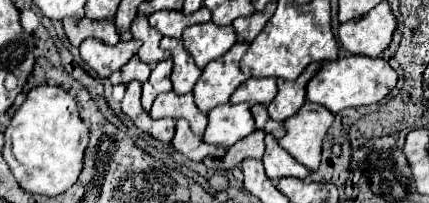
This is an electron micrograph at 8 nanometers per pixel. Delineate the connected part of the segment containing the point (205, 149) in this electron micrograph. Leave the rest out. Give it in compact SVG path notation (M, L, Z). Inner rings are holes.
M182 118L176 122L176 136L172 140L172 146L194 162L202 162L206 156L216 156L216 150L218 150L218 146L206 144L200 136L194 136L194 132L190 130L190 124Z

